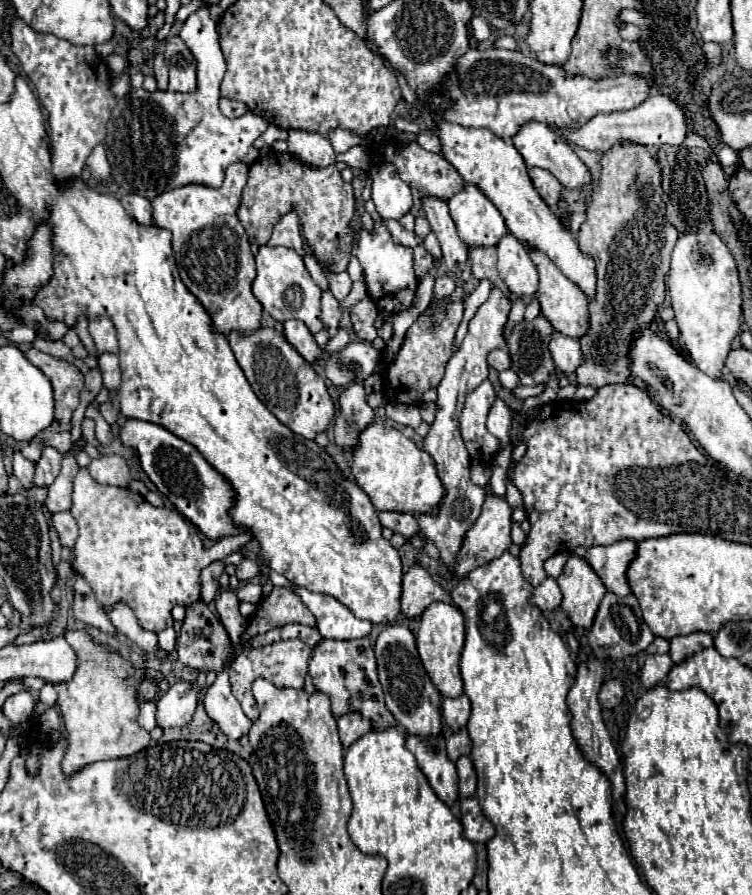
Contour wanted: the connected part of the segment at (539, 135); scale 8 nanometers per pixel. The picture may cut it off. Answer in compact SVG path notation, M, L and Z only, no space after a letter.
M529 122L525 124L515 136L513 136L515 148L521 152L527 166L539 166L549 170L565 188L569 190L583 190L591 184L591 172L589 168L579 160L579 156L573 152L573 148L561 140L547 124L541 122Z

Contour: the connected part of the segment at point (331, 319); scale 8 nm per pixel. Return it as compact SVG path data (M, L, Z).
M329 290L321 294L321 320L323 320L323 326L327 328L337 328L341 320L339 300Z

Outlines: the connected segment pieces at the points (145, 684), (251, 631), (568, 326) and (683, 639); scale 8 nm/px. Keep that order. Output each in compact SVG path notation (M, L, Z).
M143 678L141 684L139 684L139 690L137 690L145 702L151 702L157 698L157 692L159 692L159 686L157 686L157 680L155 678Z
M275 586L269 598L265 598L259 604L259 612L253 618L249 618L249 628L243 634L241 642L249 640L255 634L265 634L271 628L279 628L295 622L315 626L315 616L309 612L309 608L305 608L305 604L295 592Z
M523 242L523 246L527 248L527 252L529 252L535 268L539 272L539 304L541 304L541 314L561 334L573 336L573 338L581 338L587 332L587 328L589 328L589 310L587 310L585 294L543 252L537 252L537 248L529 248L529 244L525 244L525 242Z
M693 632L689 636L675 636L673 640L669 640L669 646L671 646L669 656L673 664L679 664L691 654L695 654L697 650L713 646L713 636L709 632Z

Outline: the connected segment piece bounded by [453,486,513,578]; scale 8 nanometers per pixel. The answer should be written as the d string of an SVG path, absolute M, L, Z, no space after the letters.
M489 486L485 488L485 492L487 492L487 498L485 498L485 504L483 504L483 512L463 540L463 546L457 554L457 566L455 566L453 578L463 578L473 568L479 568L481 564L489 564L489 560L495 560L497 556L507 552L509 546L511 546L511 514L513 514L513 508L507 504L505 498L493 496Z

